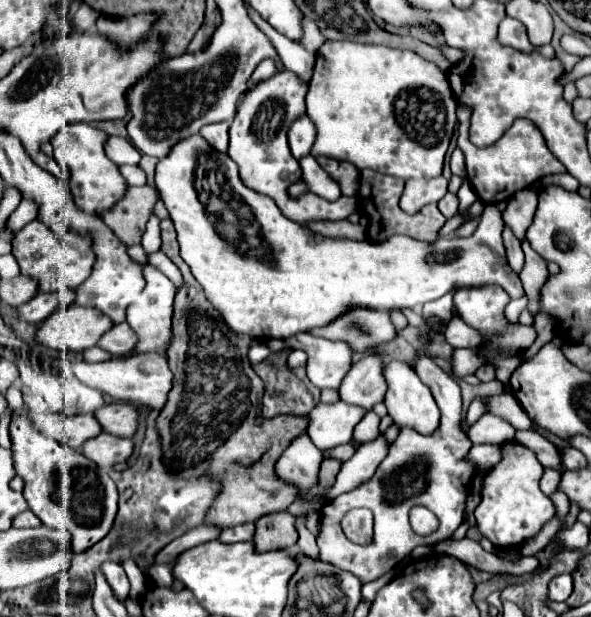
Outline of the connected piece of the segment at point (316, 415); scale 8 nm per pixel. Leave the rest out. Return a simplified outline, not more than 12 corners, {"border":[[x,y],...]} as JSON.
{"border":[[317,404],[309,436],[319,450],[345,444],[363,408]]}

